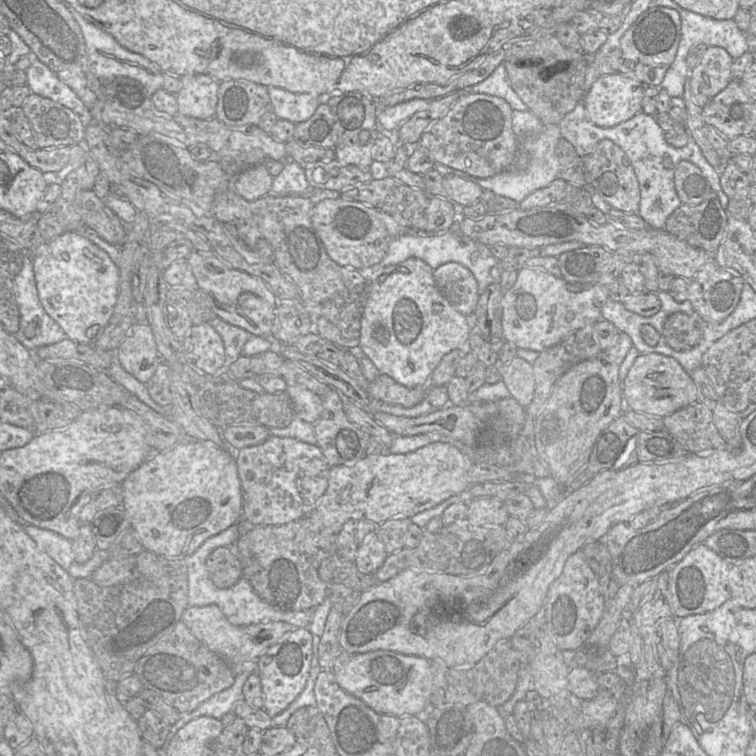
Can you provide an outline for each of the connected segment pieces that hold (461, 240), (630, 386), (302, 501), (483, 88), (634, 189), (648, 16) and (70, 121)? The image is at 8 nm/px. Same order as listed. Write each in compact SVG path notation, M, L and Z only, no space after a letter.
M454 230L430 234L405 232L390 242L388 251L380 263L358 269L358 272L370 283L382 274L385 267L399 264L412 257L425 261L433 270L447 262L462 264L474 275L478 284L479 295L484 292L490 284L499 282L502 272L499 260L493 256L489 246L467 238Z
M659 353L640 354L623 381L623 395L631 410L664 417L698 401L690 373L677 360Z
M270 435L263 443L238 450L235 456L243 496L242 519L250 525L281 525L308 515L325 493L329 465L317 444Z
M501 63L493 71L493 73L482 82L475 84L473 86L462 88L453 93L458 93L459 97L474 93L494 95L503 98L511 106L513 110L528 110L525 103L512 89L509 83L505 65L503 63Z
M601 140L591 154L591 171L586 171L586 181L611 207L628 213L637 213L640 189L634 169L626 153L613 141Z
M657 6L642 13L620 39L618 73L636 79L644 86L660 87L675 59L681 35L679 13Z
M34 93L28 95L21 108L31 124L34 141L38 148L84 143L87 120L74 113L71 109Z

